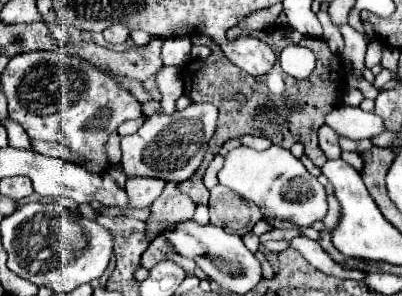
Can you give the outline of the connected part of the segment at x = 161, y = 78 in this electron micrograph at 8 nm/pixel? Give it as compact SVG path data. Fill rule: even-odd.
M162 67L156 75L156 87L162 95L162 109L164 113L172 113L176 107L176 99L182 95L182 79L178 75L176 67Z

